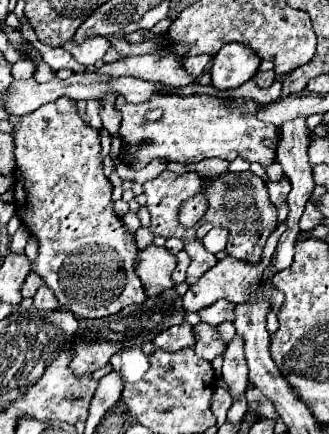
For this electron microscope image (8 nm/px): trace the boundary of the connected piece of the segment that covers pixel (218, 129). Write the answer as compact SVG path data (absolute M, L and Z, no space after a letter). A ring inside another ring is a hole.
M208 94L160 96L140 104L130 104L120 96L116 100L116 110L122 114L122 122L118 128L122 150L118 160L128 164L130 168L132 166L142 168L156 158L192 164L212 156L222 160L234 160L236 156L242 156L248 162L260 162L262 166L268 166L276 158L276 146L266 146L264 138L276 140L278 128L260 122L256 114L252 116L254 108L256 106L252 106L252 102L244 102L242 106L236 104L222 106L218 98L212 98ZM156 108L162 110L162 118L148 120L146 114Z

